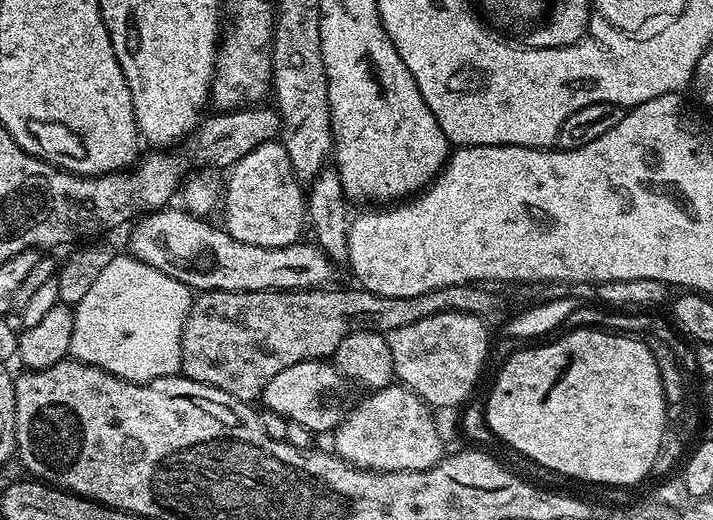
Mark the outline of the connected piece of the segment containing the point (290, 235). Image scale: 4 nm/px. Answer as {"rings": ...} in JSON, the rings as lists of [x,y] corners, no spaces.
{"rings":[[[279,139],[268,140],[250,150],[246,158],[232,165],[227,176],[226,191],[222,196],[222,227],[225,232],[238,242],[267,248],[285,248],[301,239],[300,231],[306,228],[306,188],[296,176]]]}

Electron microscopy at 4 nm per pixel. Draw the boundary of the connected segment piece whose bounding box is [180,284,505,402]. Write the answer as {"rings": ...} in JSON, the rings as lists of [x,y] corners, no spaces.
{"rings":[[[459,284],[458,286],[446,286],[445,288],[439,288],[438,290],[430,290],[426,294],[418,294],[414,298],[390,298],[389,296],[383,296],[382,294],[374,294],[373,292],[366,292],[363,290],[355,290],[356,292],[328,292],[332,290],[325,290],[324,288],[300,288],[297,292],[231,292],[230,290],[218,290],[217,292],[202,292],[199,293],[193,299],[192,305],[190,306],[190,310],[188,311],[188,317],[186,318],[186,322],[184,323],[184,329],[182,330],[182,342],[180,343],[180,372],[186,378],[190,378],[194,382],[202,382],[206,386],[214,386],[218,390],[226,390],[226,394],[230,394],[234,398],[238,398],[239,400],[247,400],[249,402],[255,401],[256,399],[263,397],[264,391],[266,390],[266,382],[270,382],[273,378],[282,370],[287,370],[289,366],[294,366],[298,362],[302,362],[303,360],[322,360],[328,357],[331,357],[338,350],[338,346],[342,342],[342,338],[346,338],[352,332],[379,332],[381,334],[387,334],[389,332],[393,332],[394,330],[402,330],[402,326],[410,326],[413,322],[420,322],[422,318],[428,318],[433,316],[434,314],[442,314],[443,312],[465,312],[466,314],[470,314],[471,316],[479,316],[481,320],[484,321],[485,324],[492,326],[495,325],[495,320],[503,321],[505,319],[504,316],[504,300],[499,296],[496,292],[487,292],[487,287],[477,286],[474,284]]]}

